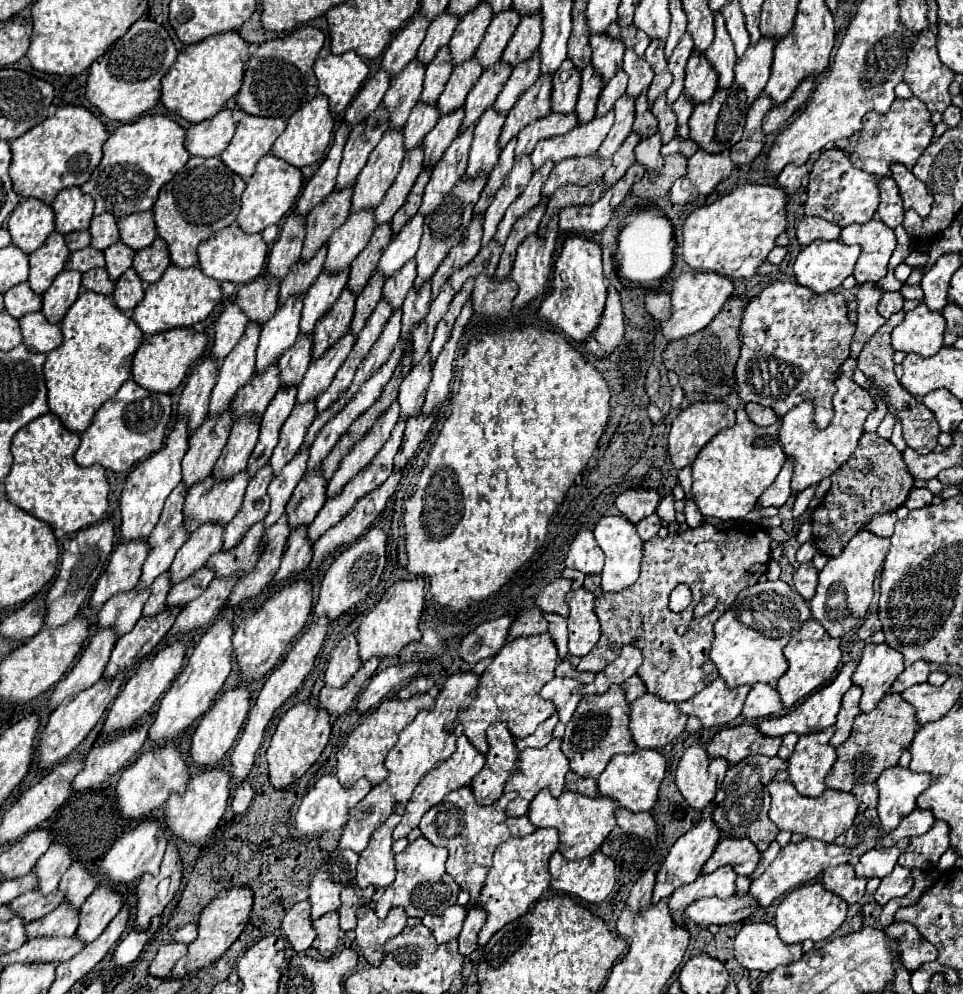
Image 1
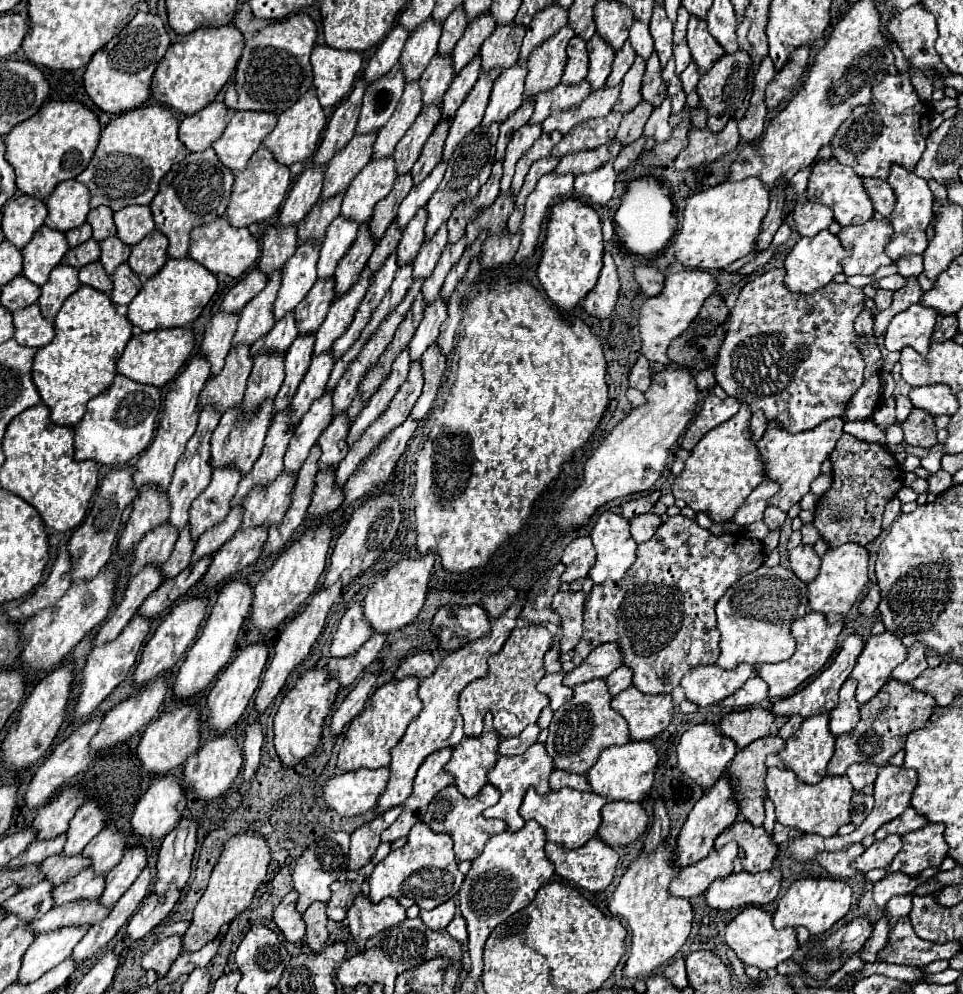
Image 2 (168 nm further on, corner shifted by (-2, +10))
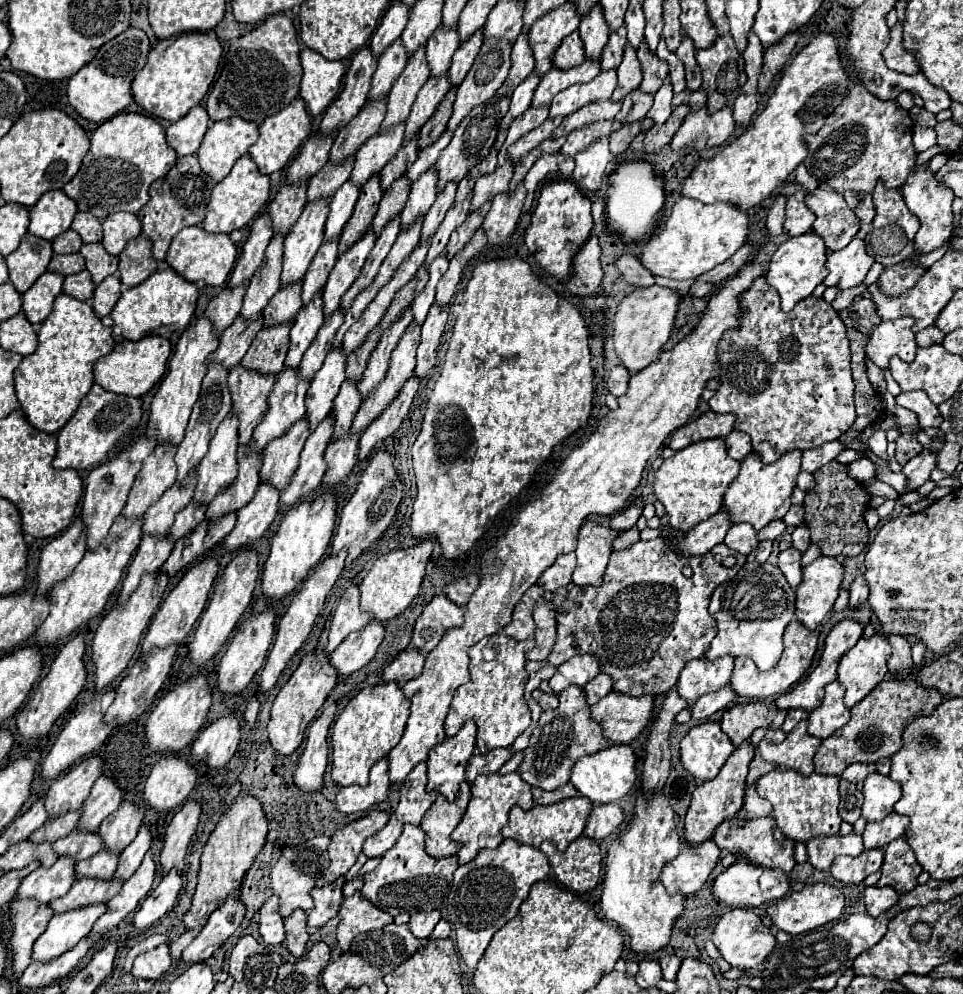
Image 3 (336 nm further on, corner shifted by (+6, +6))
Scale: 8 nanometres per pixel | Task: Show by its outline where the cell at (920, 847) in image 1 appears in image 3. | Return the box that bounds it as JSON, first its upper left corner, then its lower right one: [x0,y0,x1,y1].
[878,837,922,895]

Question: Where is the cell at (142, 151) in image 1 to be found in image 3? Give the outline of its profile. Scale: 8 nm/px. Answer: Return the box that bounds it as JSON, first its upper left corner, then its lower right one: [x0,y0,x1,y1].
[62,113,178,219]

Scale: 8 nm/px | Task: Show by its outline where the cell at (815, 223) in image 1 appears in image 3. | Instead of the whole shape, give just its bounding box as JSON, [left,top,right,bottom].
[784,191,814,237]

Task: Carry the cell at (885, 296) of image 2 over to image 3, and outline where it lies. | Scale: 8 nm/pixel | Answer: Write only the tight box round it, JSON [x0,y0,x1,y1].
[840,297,880,335]

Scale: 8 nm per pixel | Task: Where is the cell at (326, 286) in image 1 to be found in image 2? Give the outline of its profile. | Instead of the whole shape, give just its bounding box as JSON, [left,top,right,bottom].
[318,215,358,279]

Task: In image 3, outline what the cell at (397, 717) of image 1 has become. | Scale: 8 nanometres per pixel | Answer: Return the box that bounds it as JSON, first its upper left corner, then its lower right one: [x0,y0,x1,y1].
[332,683,410,785]

